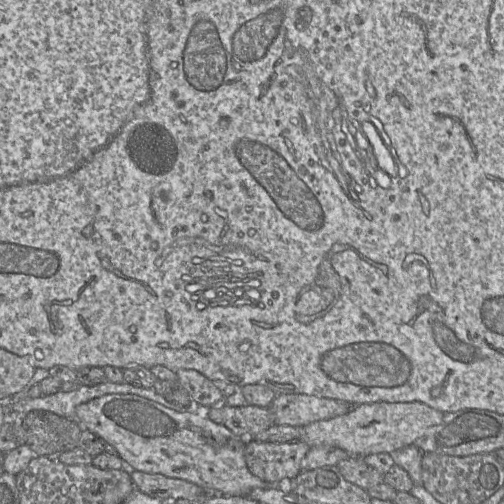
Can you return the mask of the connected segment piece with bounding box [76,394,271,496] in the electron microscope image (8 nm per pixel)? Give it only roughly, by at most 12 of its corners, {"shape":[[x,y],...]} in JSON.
{"shape":[[138,395],[77,406],[129,470],[248,496],[246,440]]}

